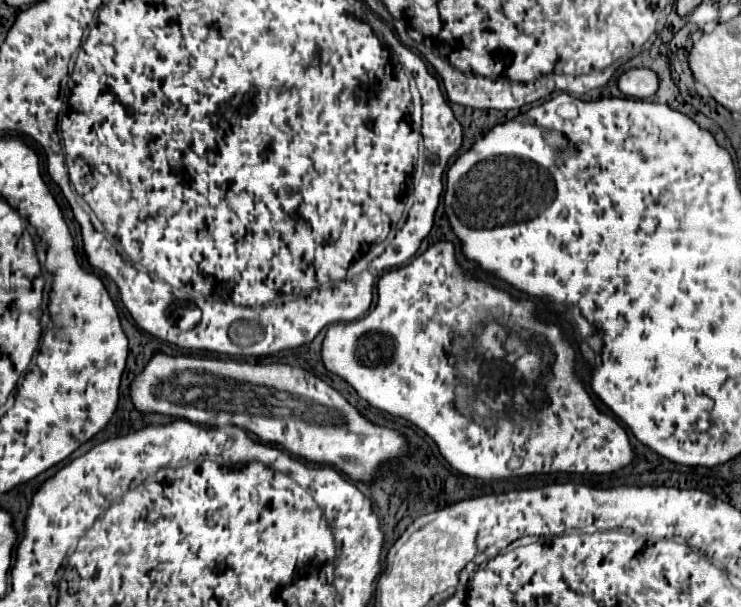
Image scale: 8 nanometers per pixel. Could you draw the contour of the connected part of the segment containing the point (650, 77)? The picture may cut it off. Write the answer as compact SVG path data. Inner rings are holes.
M646 66L642 68L630 68L626 70L620 80L618 80L618 88L624 96L632 96L632 98L652 98L656 94L660 86L658 74Z

